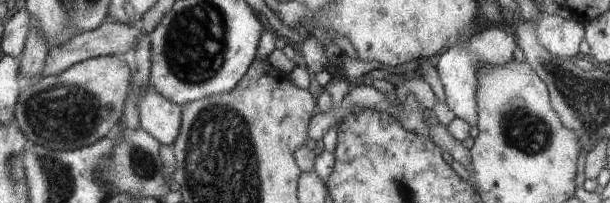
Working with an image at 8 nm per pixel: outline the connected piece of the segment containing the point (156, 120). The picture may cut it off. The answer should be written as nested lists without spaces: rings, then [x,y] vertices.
[[[149,83],[139,107],[140,127],[162,146],[171,146],[178,137],[181,126],[181,108],[162,97]]]

